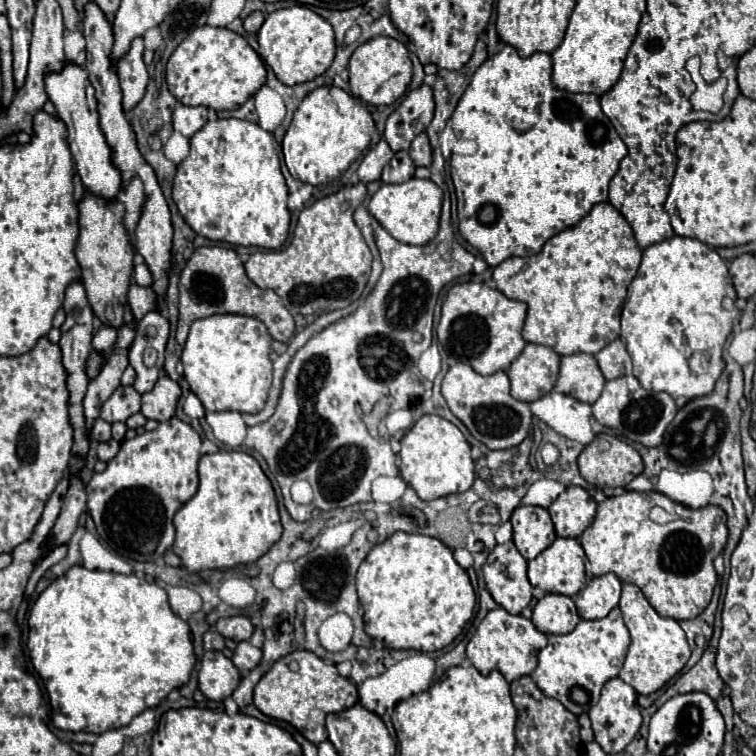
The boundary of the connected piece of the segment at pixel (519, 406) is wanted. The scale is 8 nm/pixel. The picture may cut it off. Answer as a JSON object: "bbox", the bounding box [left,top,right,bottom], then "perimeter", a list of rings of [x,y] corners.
{"bbox":[442,362,532,450],"perimeter":[[[458,362],[450,366],[442,380],[442,396],[446,398],[452,414],[468,428],[468,432],[492,450],[518,446],[528,436],[532,422],[530,404],[510,396],[510,382],[506,372],[482,376],[470,364]]]}

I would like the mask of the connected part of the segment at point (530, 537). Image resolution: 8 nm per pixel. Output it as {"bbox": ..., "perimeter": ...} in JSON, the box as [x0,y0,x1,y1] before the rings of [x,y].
{"bbox":[510,506,556,560],"perimeter":[[[518,506],[510,522],[514,528],[512,540],[526,560],[534,560],[556,540],[550,514],[540,506]]]}

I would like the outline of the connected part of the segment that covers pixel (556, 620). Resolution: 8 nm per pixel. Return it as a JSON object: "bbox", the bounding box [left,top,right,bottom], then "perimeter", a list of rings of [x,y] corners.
{"bbox":[532,594,580,634],"perimeter":[[[546,594],[534,606],[532,622],[544,634],[568,634],[576,628],[580,616],[570,596]]]}

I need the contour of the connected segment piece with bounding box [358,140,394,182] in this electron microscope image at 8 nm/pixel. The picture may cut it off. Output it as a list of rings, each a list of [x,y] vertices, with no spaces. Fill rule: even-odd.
[[[380,140],[374,148],[368,150],[368,154],[362,158],[360,166],[358,166],[358,176],[362,182],[372,182],[378,180],[382,174],[382,168],[392,160],[394,152],[388,146],[386,140]]]

